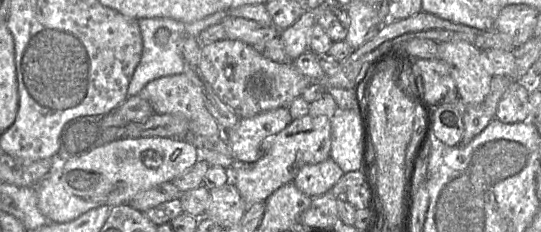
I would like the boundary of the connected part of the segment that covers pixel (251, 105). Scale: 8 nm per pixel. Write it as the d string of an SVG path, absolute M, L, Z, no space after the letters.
M225 39L202 44L198 71L222 102L240 118L248 118L287 107L311 84L311 79L300 73L293 62L275 62L264 57L252 45Z

